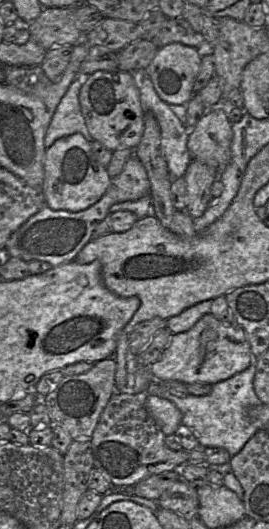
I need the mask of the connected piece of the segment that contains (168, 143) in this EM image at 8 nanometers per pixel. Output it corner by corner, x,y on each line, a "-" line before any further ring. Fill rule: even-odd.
145,71
130,72
134,76
143,112
154,114
160,128
161,152
172,179
181,178
191,162
187,149
188,131
185,128
186,106
167,105
156,94

